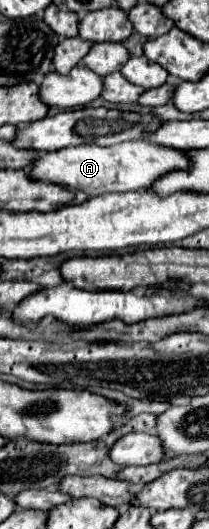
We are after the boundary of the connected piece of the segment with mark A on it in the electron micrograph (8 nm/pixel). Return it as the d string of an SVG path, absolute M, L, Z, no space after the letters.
M146 139L132 141L132 143L118 143L110 147L100 145L80 145L80 147L66 147L54 153L42 153L30 171L32 179L66 185L72 191L84 191L90 197L98 193L110 191L134 191L134 189L148 189L160 177L172 171L190 169L190 157L186 151L170 149L164 145L150 143Z

